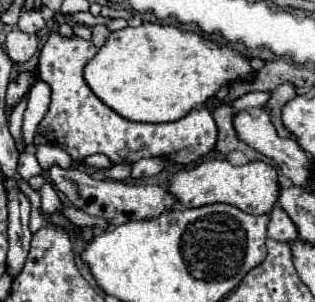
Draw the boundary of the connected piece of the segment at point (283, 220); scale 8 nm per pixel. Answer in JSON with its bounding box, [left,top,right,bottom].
[267,208,299,242]

